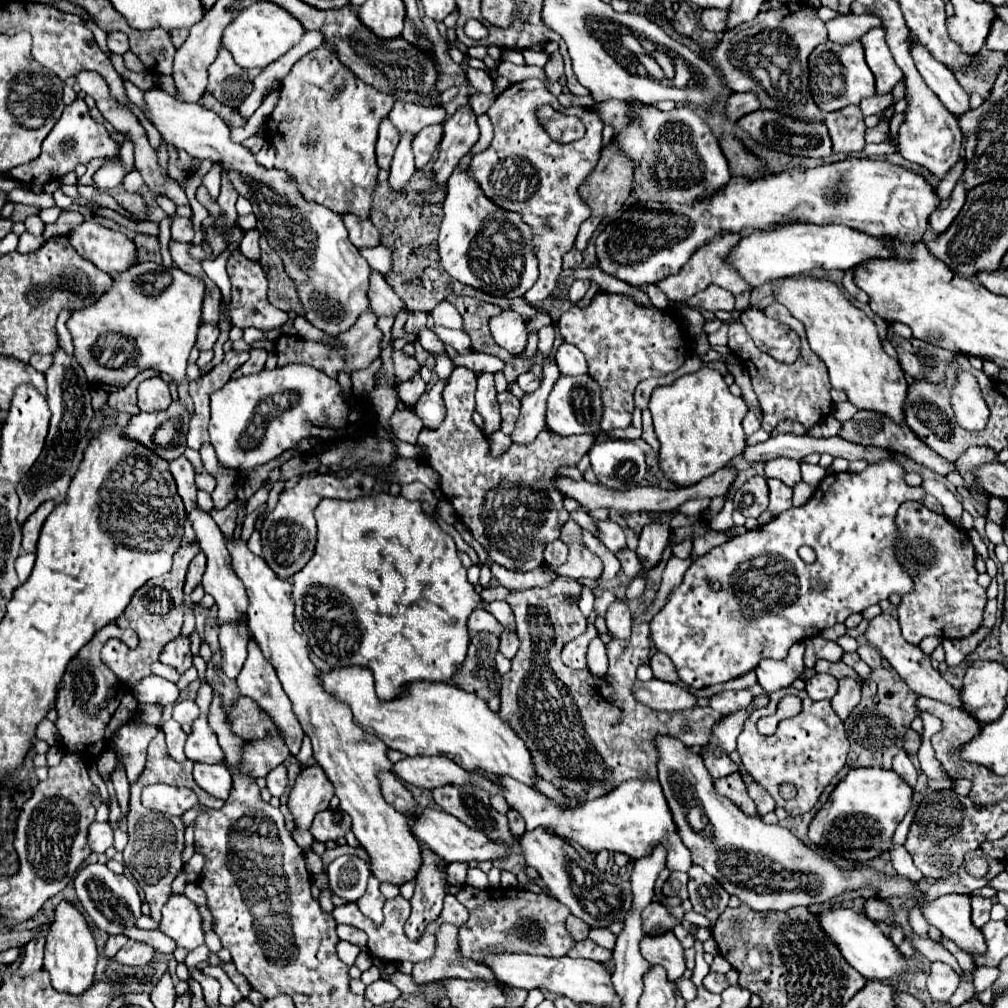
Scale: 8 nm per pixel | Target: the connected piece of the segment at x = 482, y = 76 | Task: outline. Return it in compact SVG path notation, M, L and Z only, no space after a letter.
M468 66L466 68L466 78L470 82L470 86L476 90L476 92L482 92L482 94L492 94L492 78L488 76L486 70L482 68L472 68Z

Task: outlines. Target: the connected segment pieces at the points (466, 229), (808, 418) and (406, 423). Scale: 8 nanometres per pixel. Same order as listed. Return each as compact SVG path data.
M456 168L452 176L446 182L446 200L444 200L444 220L440 226L438 236L438 252L440 262L450 272L452 278L456 278L462 284L480 288L484 292L490 292L494 296L506 296L506 298L518 298L524 296L528 288L534 286L538 280L538 258L534 252L534 232L532 226L528 226L522 220L522 214L508 212L500 206L496 206L480 188L480 184L468 174L468 170Z
M774 302L774 304L766 306L764 312L766 312L766 316L778 318L782 324L786 324L792 330L798 332L798 336L802 338L802 348L800 348L798 360L794 364L782 364L778 360L774 360L772 356L764 354L760 348L756 348L750 334L746 332L746 328L738 320L728 330L728 348L744 362L744 366L746 366L750 378L752 378L752 386L754 386L754 392L760 400L760 408L762 408L762 414L764 414L762 428L766 432L772 432L780 420L794 420L794 422L804 424L806 428L812 428L822 418L826 418L832 410L832 400L830 400L830 388L832 386L830 386L830 380L828 380L828 374L826 374L826 366L810 350L804 324L798 318L794 318L790 314L790 310L786 310L786 306Z
M402 408L402 410L396 410L394 416L390 418L390 426L394 430L394 434L404 440L404 442L410 442L414 444L420 430L424 428L422 420L416 416L416 412L408 410L408 408Z

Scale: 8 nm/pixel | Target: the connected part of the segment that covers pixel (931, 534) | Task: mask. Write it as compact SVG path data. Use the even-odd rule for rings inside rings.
M904 502L896 522L902 530L902 550L898 550L898 558L902 558L902 566L918 578L916 590L902 596L898 606L902 636L912 644L920 644L924 636L972 636L984 622L986 590L976 582L978 572L974 568L974 548L968 534L920 502Z

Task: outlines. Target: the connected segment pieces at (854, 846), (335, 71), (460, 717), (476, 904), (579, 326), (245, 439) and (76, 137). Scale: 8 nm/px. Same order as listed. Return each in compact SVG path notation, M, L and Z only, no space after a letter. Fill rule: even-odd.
M852 768L812 818L808 838L828 854L836 854L852 862L868 862L890 848L894 830L902 822L910 804L912 790L906 788L894 770Z
M320 46L302 56L282 80L280 100L266 122L266 138L276 148L276 168L290 172L306 200L328 206L336 214L352 212L356 216L370 216L372 192L376 186L378 164L374 156L374 146L378 140L378 126L382 118L392 110L394 100L366 82L362 82L352 70L338 60L332 46Z
M348 666L320 672L322 686L328 694L348 704L354 722L376 736L380 736L388 748L407 756L446 756L452 762L468 770L482 770L492 776L512 776L532 786L534 766L524 742L516 732L490 712L486 702L476 694L462 692L448 682L412 682L404 688L404 694L392 700L380 700L374 692L374 678L368 668Z
M464 886L456 898L468 906L470 918L458 932L458 954L474 962L484 962L490 954L534 954L562 958L575 945L564 928L570 910L558 900L534 894L524 888L472 888Z
M598 292L586 308L572 306L560 316L560 334L564 342L580 348L588 362L588 374L598 380L602 388L604 416L602 430L626 428L634 412L634 388L640 380L652 376L666 376L684 362L686 342L678 322L654 306L644 308L622 294Z
M290 364L230 380L214 392L210 396L208 434L218 462L236 472L244 472L294 448L302 438L344 436L366 420L366 408L360 408L352 394L344 394L334 378L308 364ZM330 430L334 432L330 434Z
M74 100L72 104L68 104L60 116L60 120L54 124L52 132L44 138L42 142L42 152L38 158L34 158L28 164L16 166L8 172L10 178L24 182L24 184L46 184L50 180L56 180L58 176L72 172L76 164L88 164L92 158L112 158L118 154L118 142L114 142L106 128L102 124L96 124L90 114L88 114L88 106L84 100Z

